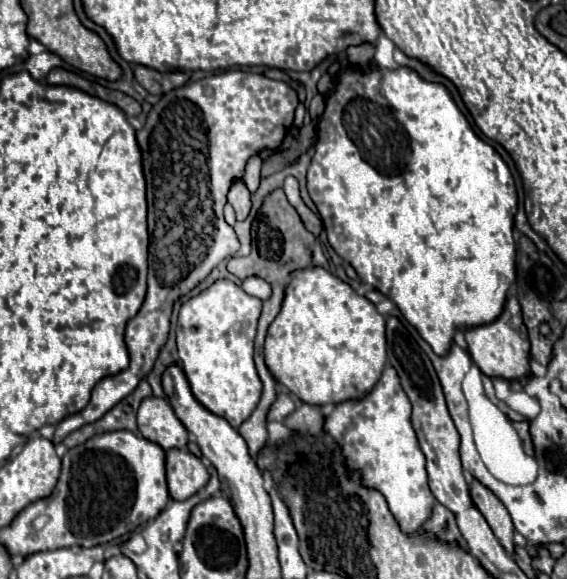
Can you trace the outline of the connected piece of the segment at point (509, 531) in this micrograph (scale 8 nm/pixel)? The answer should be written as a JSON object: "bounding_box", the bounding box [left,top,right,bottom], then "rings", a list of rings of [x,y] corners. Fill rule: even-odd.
{"bounding_box":[470,481,516,553],"rings":[[[478,481],[470,485],[470,493],[472,493],[474,505],[480,509],[480,513],[488,521],[496,539],[502,543],[502,547],[508,553],[514,553],[514,547],[516,547],[514,545],[514,525],[512,525],[512,519],[508,517],[508,511],[500,503],[500,499]]]}

